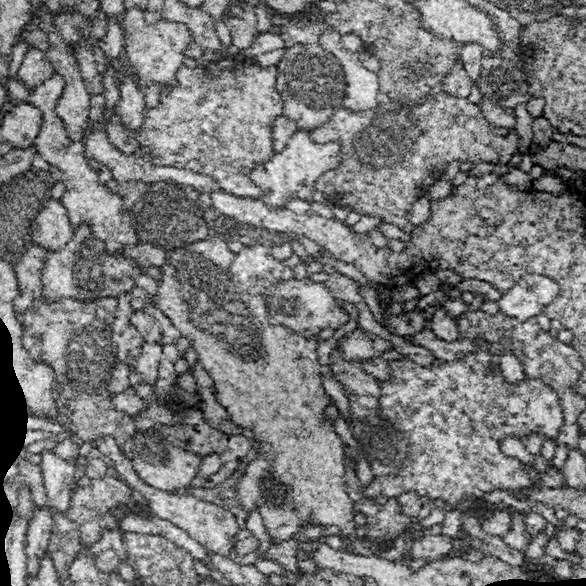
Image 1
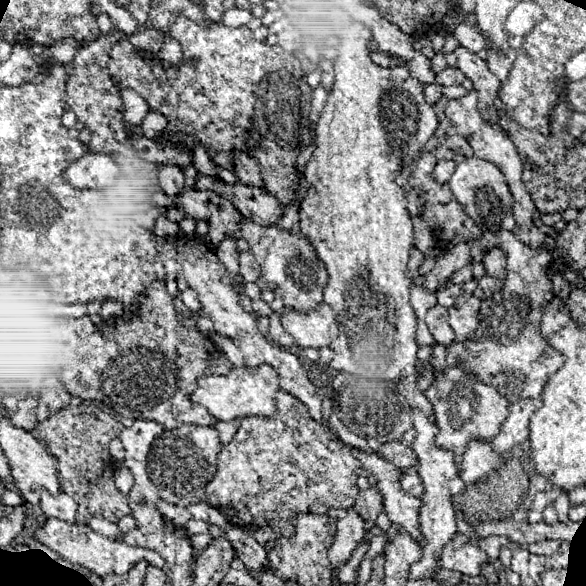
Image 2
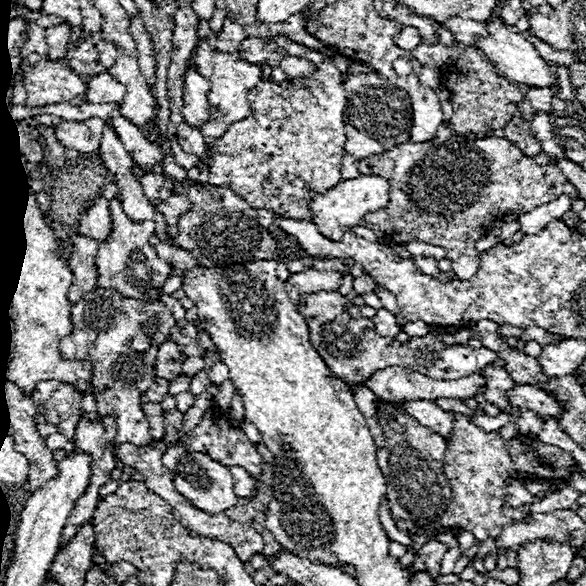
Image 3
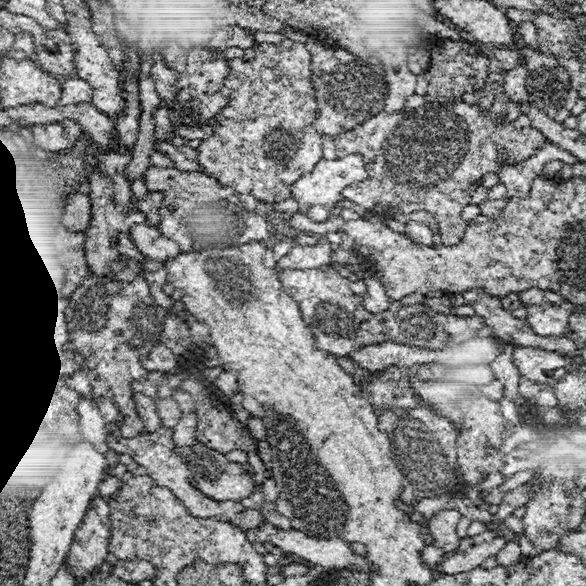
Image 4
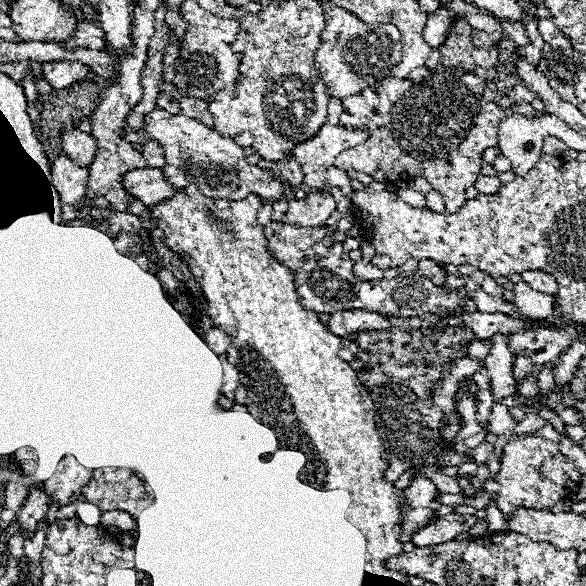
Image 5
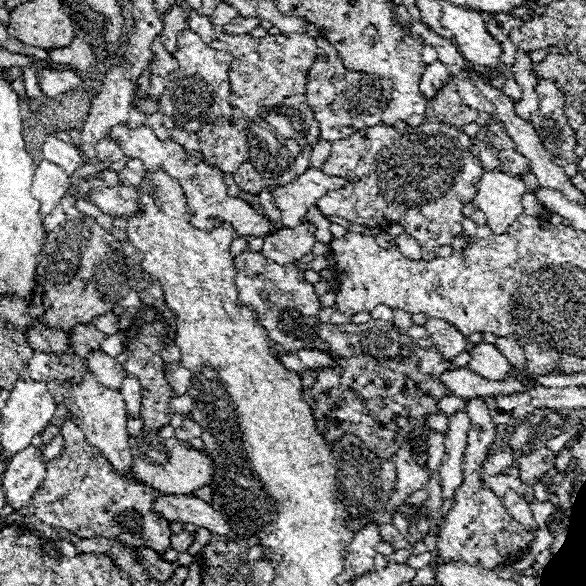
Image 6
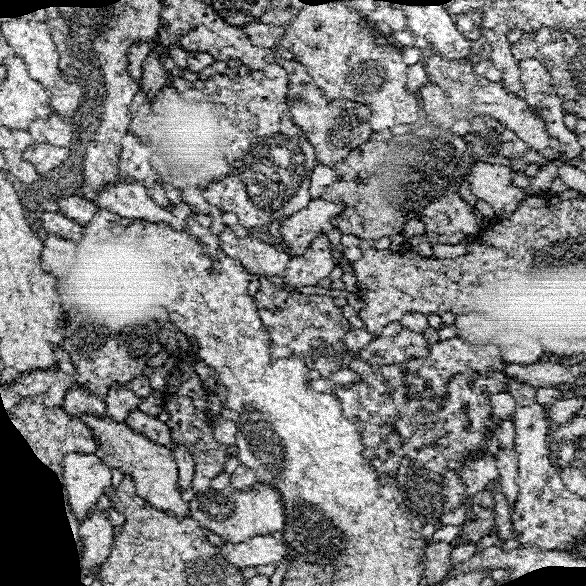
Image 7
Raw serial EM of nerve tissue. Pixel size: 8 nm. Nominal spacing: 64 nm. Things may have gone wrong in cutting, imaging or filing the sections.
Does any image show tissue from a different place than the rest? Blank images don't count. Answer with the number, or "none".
none

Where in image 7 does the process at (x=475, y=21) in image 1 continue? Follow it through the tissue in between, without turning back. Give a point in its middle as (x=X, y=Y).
(x=432, y=20)

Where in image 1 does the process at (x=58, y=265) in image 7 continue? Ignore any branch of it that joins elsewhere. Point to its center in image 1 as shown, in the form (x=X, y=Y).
(x=29, y=268)

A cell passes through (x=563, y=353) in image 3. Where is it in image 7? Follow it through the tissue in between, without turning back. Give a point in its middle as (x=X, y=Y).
(x=519, y=349)

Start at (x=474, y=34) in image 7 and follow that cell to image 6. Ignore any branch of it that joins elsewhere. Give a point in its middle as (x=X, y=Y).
(x=500, y=28)

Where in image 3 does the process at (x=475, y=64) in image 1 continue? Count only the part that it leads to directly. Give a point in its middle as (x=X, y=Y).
(x=542, y=98)

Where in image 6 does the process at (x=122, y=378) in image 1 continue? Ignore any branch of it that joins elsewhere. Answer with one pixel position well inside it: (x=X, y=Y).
(x=84, y=338)

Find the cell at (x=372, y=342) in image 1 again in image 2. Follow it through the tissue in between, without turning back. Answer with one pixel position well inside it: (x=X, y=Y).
(x=262, y=207)

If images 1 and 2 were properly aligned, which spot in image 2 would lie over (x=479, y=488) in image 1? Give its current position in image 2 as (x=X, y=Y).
(x=217, y=25)

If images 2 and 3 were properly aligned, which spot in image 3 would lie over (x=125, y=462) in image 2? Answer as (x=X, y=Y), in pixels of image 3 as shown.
(x=431, y=96)

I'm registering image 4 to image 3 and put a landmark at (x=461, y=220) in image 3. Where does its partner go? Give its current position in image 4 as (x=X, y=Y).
(x=444, y=189)

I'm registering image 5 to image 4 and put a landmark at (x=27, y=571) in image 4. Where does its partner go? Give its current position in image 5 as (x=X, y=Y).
(x=0, y=505)

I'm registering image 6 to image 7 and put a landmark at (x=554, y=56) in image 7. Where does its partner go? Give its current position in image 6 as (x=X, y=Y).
(x=575, y=81)

